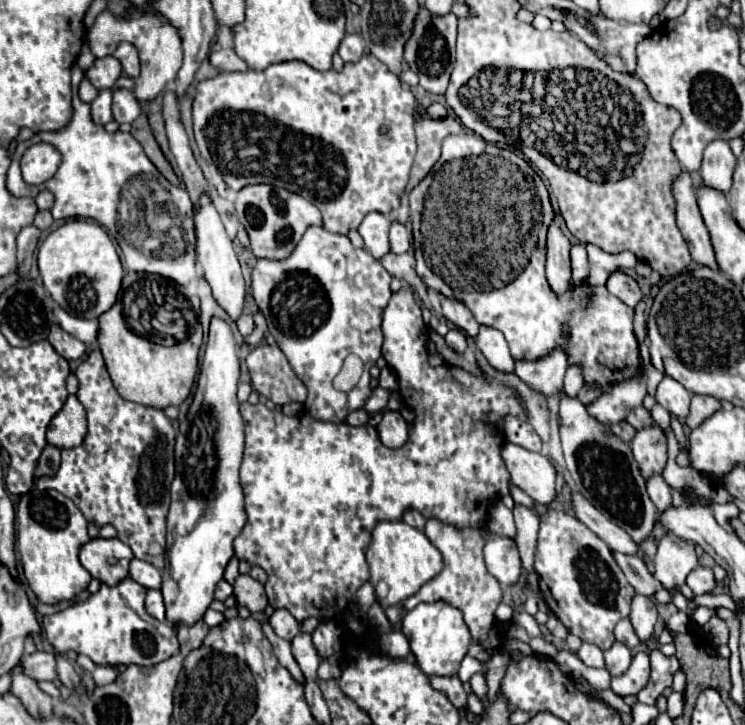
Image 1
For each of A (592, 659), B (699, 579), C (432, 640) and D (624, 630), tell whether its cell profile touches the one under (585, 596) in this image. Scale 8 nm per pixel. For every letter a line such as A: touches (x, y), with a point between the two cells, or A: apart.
A: touches (594, 644)
B: apart
C: apart
D: touches (615, 625)

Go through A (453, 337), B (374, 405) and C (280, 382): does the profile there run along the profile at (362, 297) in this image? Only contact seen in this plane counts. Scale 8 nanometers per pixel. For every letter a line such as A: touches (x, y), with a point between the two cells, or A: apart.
A: apart
B: touches (367, 399)
C: touches (293, 371)

